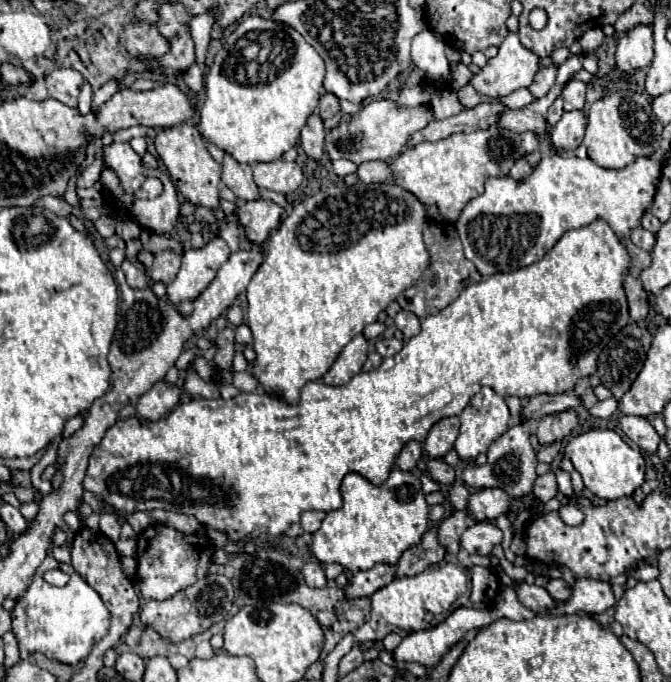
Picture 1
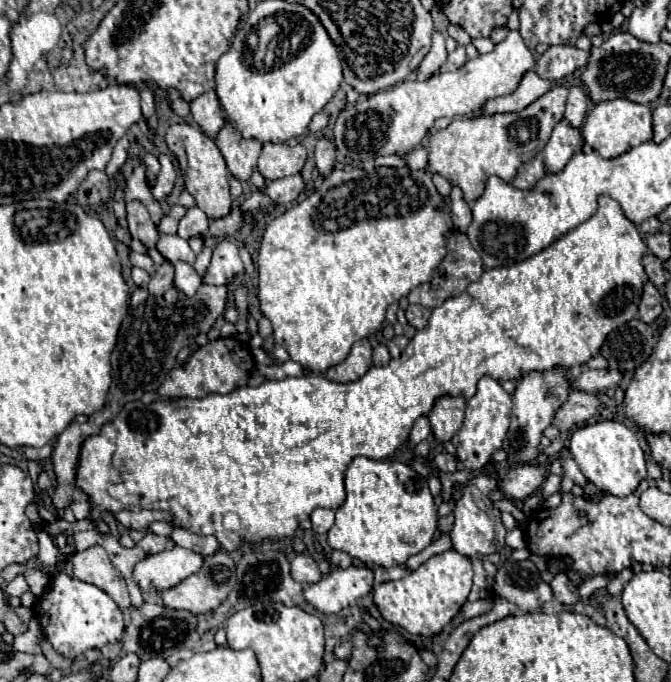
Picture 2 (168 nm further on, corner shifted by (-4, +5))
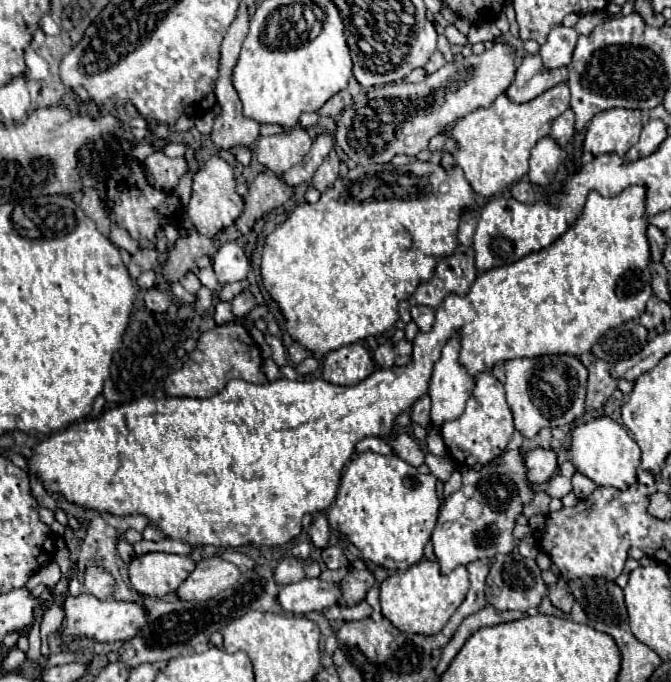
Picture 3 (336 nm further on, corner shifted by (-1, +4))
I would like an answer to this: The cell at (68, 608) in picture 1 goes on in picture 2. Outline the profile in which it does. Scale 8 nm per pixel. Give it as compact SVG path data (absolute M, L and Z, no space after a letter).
M58 571L52 581L50 591L40 597L36 607L36 617L44 629L46 639L54 645L58 653L68 659L82 655L88 649L102 649L106 643L120 641L124 635L124 615L120 607L98 587L78 581L64 571Z

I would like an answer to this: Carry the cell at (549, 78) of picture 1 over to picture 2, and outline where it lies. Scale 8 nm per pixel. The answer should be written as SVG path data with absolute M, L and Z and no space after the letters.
M550 45L536 61L536 73L544 79L558 81L588 63L588 53L572 45Z

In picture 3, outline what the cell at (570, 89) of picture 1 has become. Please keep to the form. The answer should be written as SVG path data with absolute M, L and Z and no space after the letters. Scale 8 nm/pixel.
M565 110L551 128L551 138L555 138L561 146L567 146L573 140L575 134L575 118L573 118L573 110Z

